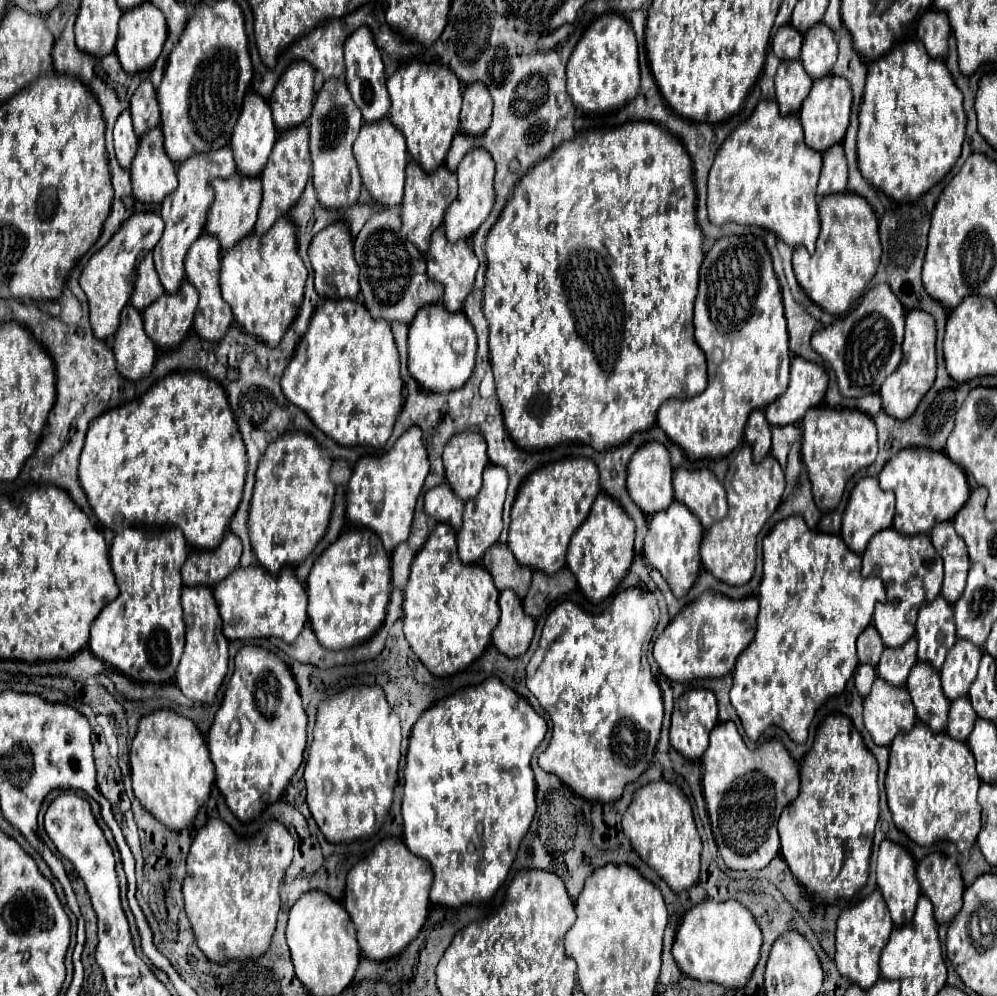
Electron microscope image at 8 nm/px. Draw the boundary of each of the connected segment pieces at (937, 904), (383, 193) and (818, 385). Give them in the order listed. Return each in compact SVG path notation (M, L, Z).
M930 853L918 863L918 881L922 893L934 905L938 925L952 921L962 907L964 883L956 863L942 853Z
M388 119L364 123L354 143L354 157L358 161L362 185L368 189L372 199L384 207L400 207L404 197L404 179L408 165L408 149L404 143L404 135L400 135L400 131L396 131L396 127L392 127Z
M794 357L790 363L790 387L766 407L770 425L794 425L804 419L808 407L822 403L828 387L828 375L812 361Z

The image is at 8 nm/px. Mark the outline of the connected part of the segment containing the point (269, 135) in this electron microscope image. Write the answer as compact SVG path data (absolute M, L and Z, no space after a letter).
M250 91L244 97L244 107L240 111L240 119L236 121L236 127L234 127L232 139L230 139L230 147L234 151L234 161L236 161L238 173L248 175L248 177L260 177L260 171L264 169L264 165L270 157L270 151L276 143L276 137L278 137L278 131L274 127L268 101L262 99L260 95L256 95L254 91Z

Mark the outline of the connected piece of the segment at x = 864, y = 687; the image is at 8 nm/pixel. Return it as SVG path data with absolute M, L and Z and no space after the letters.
M860 665L856 669L856 675L854 675L854 685L856 685L856 691L866 697L870 693L870 687L876 679L876 669L874 667L868 667L868 665Z

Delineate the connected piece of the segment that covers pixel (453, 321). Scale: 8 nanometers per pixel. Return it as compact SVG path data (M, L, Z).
M442 303L422 307L408 329L408 371L426 391L448 393L460 389L476 363L476 333L464 313L450 313Z

